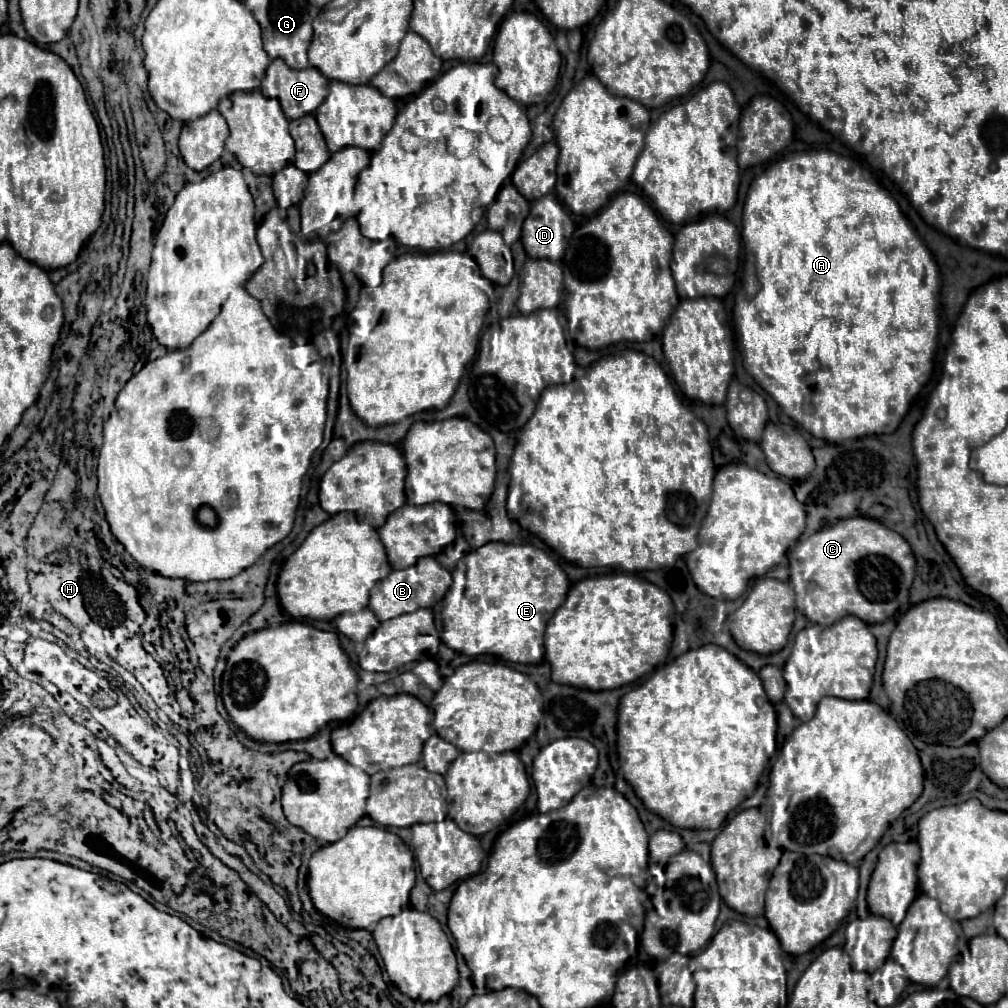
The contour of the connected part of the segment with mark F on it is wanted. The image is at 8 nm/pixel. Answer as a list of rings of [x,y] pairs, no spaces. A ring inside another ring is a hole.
[[[276,58],[276,60],[270,62],[260,89],[264,96],[274,96],[280,102],[280,106],[282,106],[282,110],[284,110],[288,120],[296,120],[296,118],[302,118],[306,114],[312,114],[320,106],[320,102],[328,94],[328,78],[324,78],[316,68],[292,70],[292,68],[288,68],[284,64],[284,60]]]

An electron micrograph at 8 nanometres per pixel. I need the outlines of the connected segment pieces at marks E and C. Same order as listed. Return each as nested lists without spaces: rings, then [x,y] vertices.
[[[488,542],[478,550],[468,552],[454,568],[452,578],[454,582],[446,596],[432,608],[436,630],[448,648],[470,657],[492,654],[509,663],[538,664],[542,660],[546,622],[566,600],[570,588],[564,570],[544,550],[530,544]]]
[[[846,518],[834,526],[822,528],[806,540],[800,540],[790,552],[790,584],[796,592],[796,610],[802,612],[810,622],[830,626],[844,616],[858,616],[866,624],[882,624],[896,614],[906,602],[912,588],[916,560],[908,542],[894,530],[886,528],[872,518]]]

